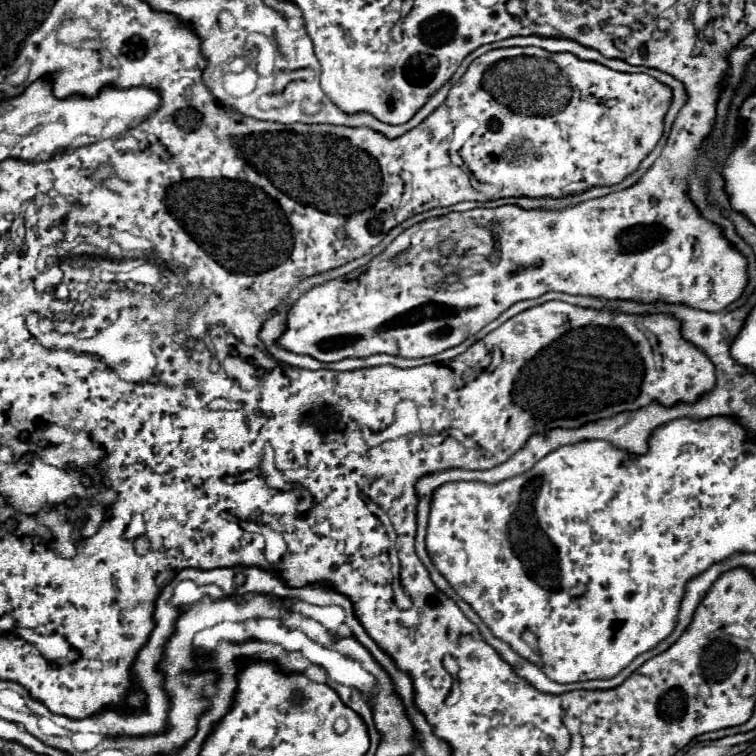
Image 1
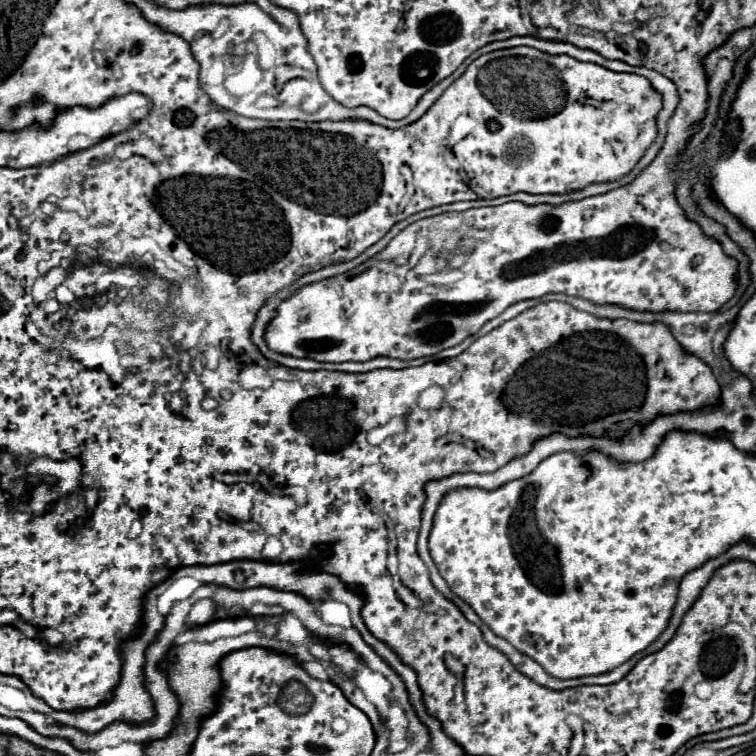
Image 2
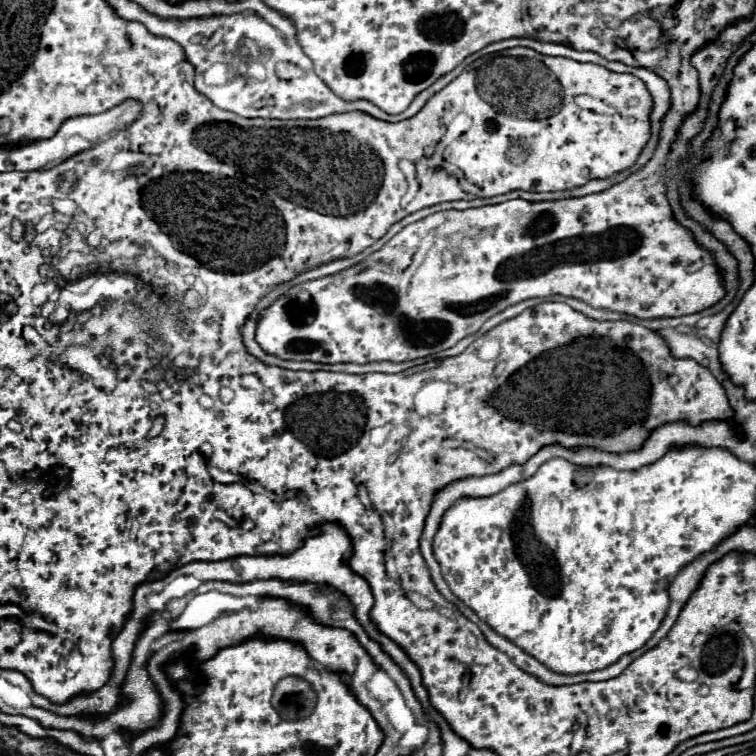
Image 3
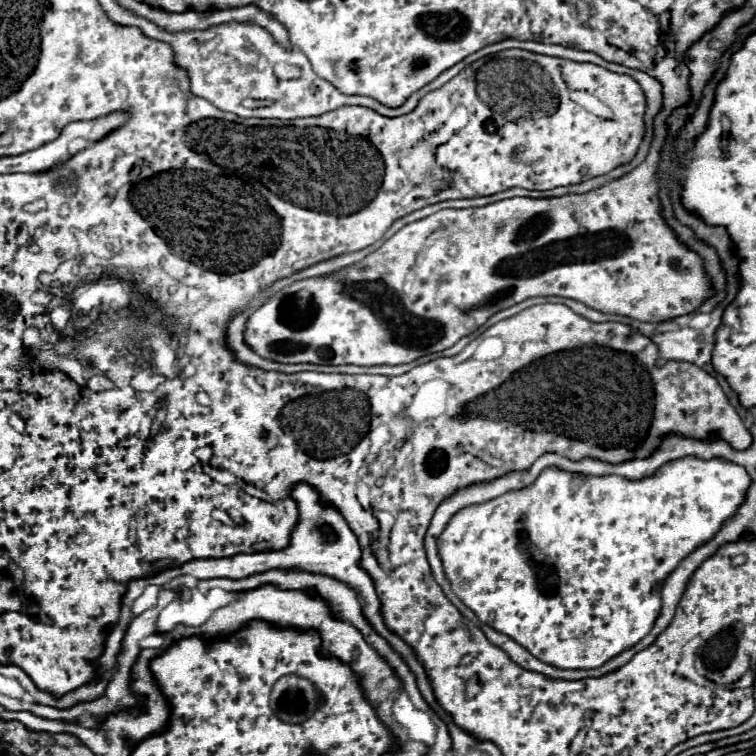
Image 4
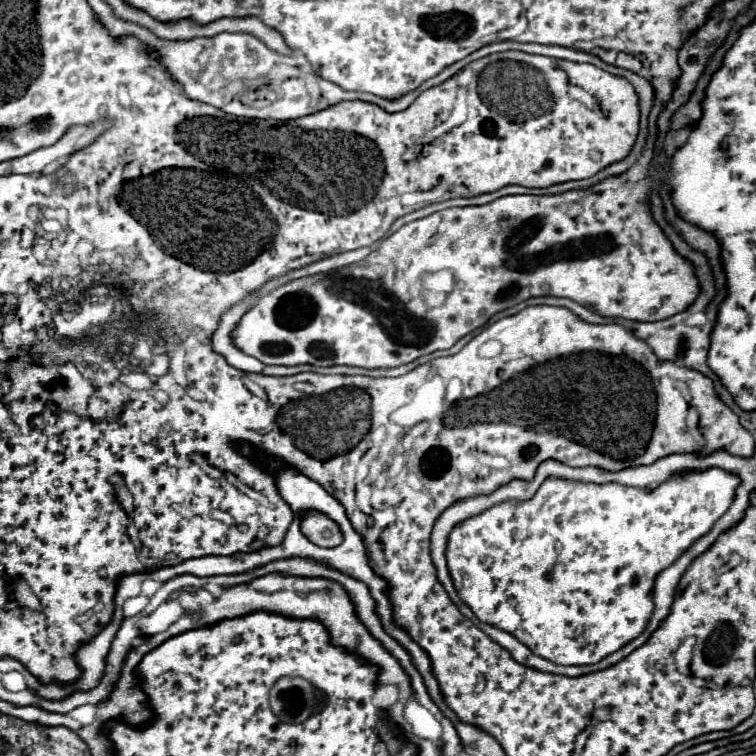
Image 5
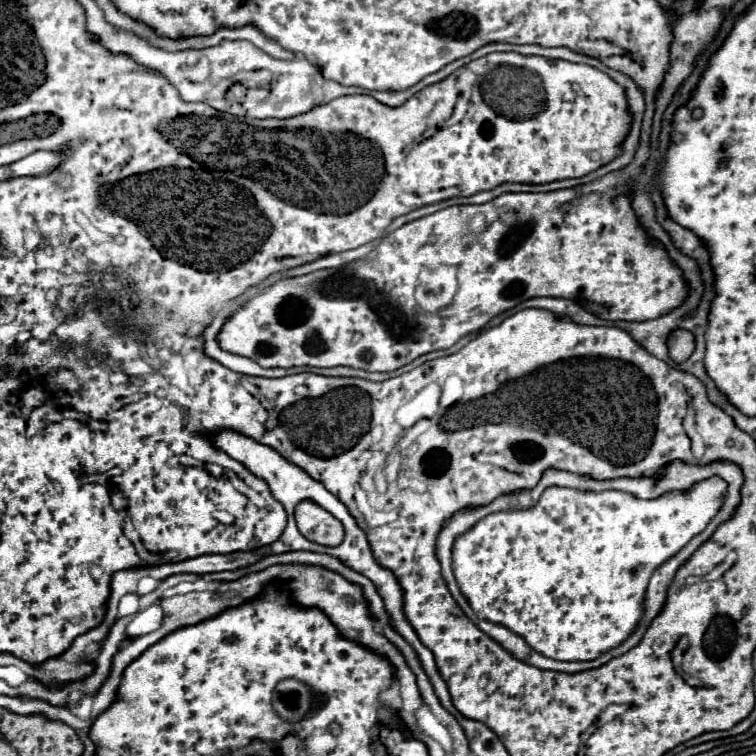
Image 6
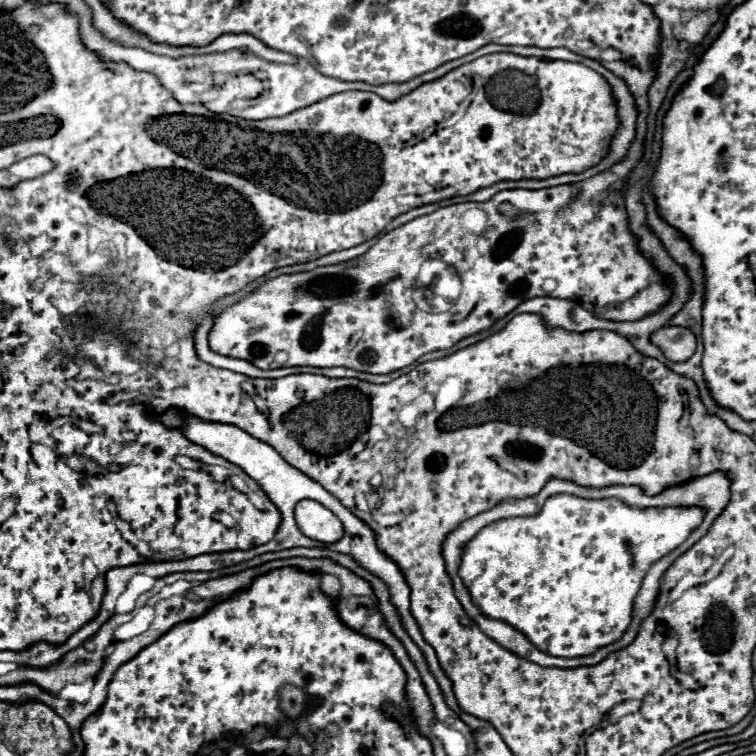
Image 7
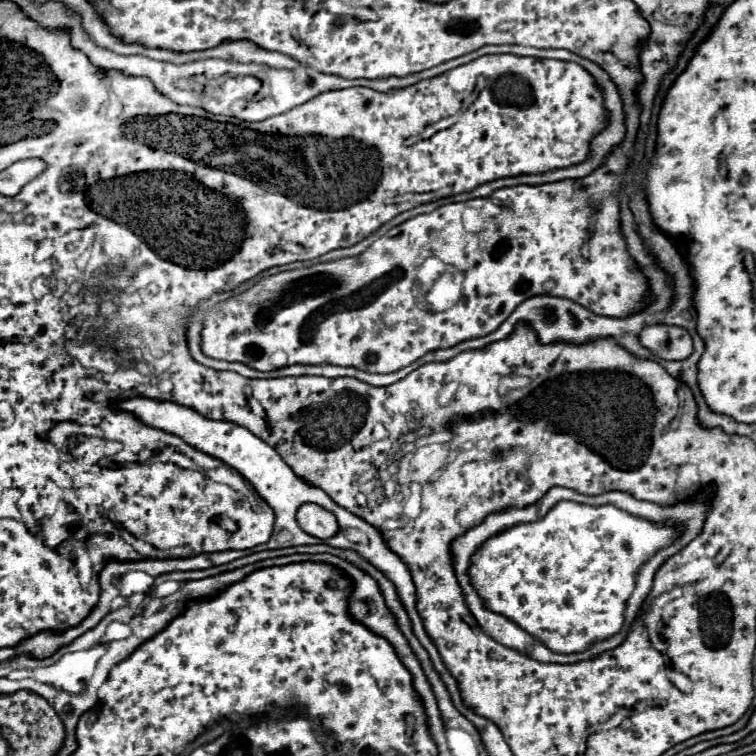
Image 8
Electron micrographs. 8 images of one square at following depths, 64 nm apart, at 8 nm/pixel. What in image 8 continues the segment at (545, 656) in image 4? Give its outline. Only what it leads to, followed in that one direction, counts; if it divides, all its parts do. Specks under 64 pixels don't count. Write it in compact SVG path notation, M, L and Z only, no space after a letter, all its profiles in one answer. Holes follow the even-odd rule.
M558 502L542 520L514 526L484 542L472 556L468 572L490 610L508 616L554 652L582 652L592 642L610 638L622 628L626 600L634 590L638 568L656 550L676 542L676 538L678 534L672 528L654 526L610 504L580 506L574 502Z

